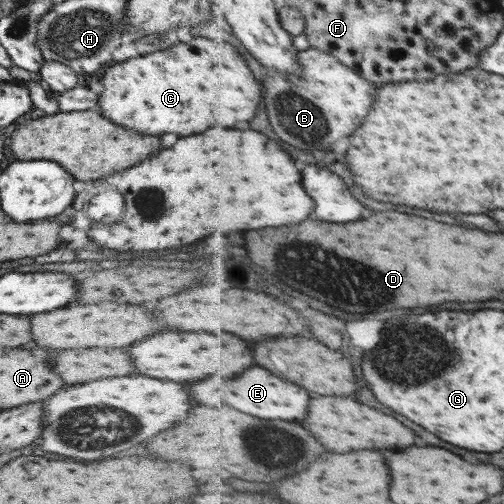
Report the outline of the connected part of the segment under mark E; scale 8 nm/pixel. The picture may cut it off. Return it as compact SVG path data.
M259 366L249 368L245 374L239 374L237 378L231 378L231 380L207 376L203 380L189 384L187 394L195 404L205 404L205 406L229 404L245 414L259 416L265 420L295 420L295 418L305 418L307 414L307 390L291 382L285 382L279 376L273 376L269 370Z

